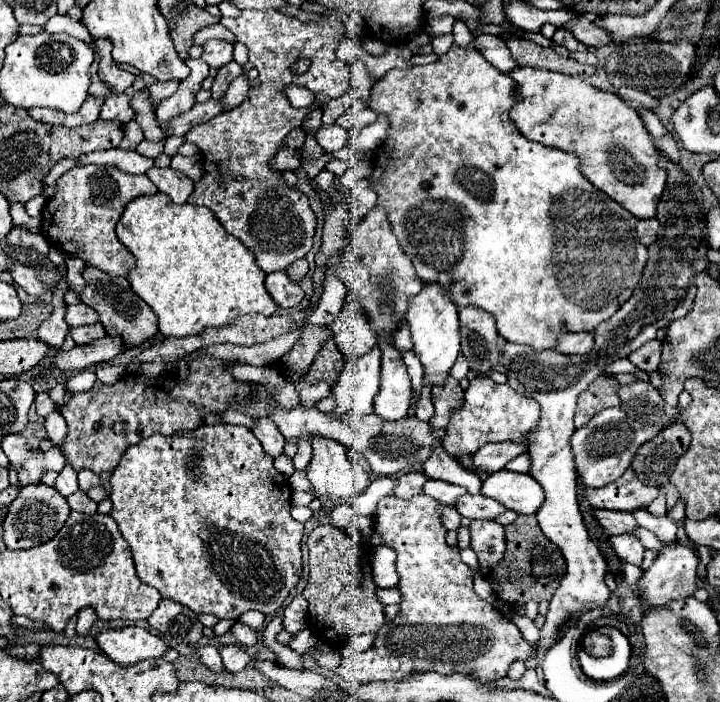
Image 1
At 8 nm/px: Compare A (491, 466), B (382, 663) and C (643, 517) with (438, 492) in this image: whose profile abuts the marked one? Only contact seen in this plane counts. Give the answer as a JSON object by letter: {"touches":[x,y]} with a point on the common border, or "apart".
{"A":"apart","B":{"touches":[432,498]},"C":"apart"}

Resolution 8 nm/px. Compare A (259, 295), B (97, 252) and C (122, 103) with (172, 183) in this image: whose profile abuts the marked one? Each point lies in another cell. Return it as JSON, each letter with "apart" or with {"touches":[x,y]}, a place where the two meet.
{"A":{"touches":[170,198]},"B":{"touches":[152,182]},"C":"apart"}

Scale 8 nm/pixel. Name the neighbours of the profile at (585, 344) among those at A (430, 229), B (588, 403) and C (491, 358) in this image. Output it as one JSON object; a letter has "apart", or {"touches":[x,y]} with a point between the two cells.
{"A":{"touches":[571,331]},"B":"apart","C":"apart"}

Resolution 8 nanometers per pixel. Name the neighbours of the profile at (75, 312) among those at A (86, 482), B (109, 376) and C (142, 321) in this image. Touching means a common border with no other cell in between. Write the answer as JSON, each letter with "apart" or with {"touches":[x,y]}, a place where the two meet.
{"A":"apart","B":"apart","C":{"touches":[92,308]}}

